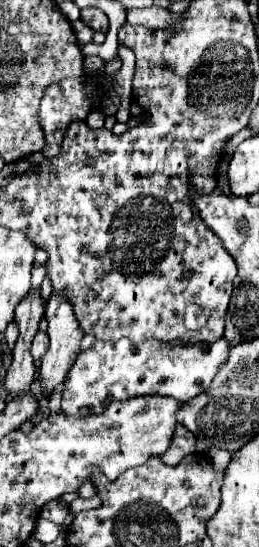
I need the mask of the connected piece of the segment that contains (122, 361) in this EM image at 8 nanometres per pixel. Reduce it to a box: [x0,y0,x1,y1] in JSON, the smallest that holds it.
[62,338,230,416]

